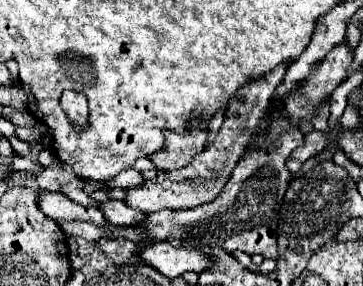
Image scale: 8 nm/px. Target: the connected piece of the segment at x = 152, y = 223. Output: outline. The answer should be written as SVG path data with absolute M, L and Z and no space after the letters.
M273 114L273 122L269 126L269 136L275 138L275 144L269 150L261 148L249 148L247 154L239 160L239 164L233 170L233 176L227 180L225 188L219 192L219 196L209 202L201 204L189 210L159 210L153 214L147 214L143 222L135 226L93 226L85 222L59 222L63 232L67 236L81 236L87 242L99 242L101 238L113 240L131 240L131 242L161 242L177 238L181 242L193 240L201 246L217 246L225 252L241 250L247 254L261 254L263 258L275 258L277 260L277 222L279 222L279 210L285 196L285 190L291 182L291 172L285 168L285 160L289 154L303 144L303 134L293 128L285 116Z

